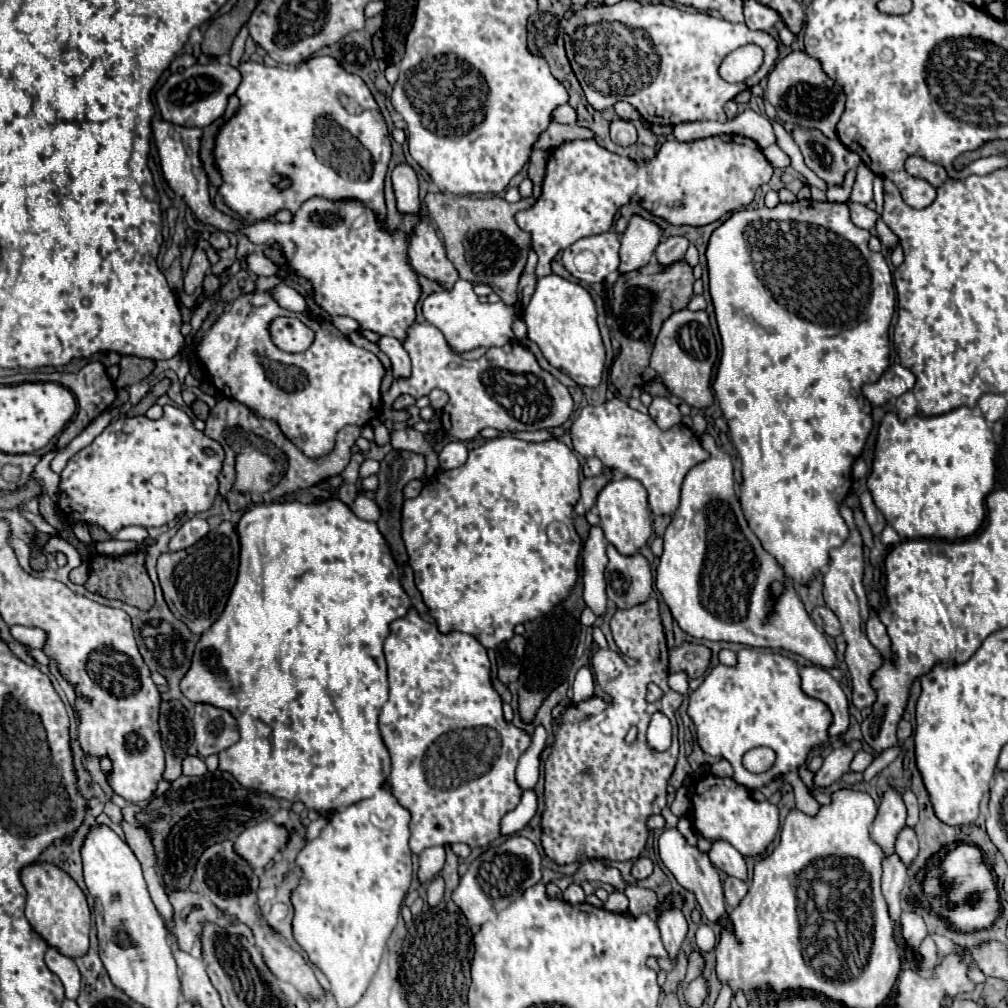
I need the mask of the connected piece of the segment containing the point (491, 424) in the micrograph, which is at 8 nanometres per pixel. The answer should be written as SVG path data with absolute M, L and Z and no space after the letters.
M414 322L404 338L404 348L412 358L412 374L392 382L390 390L382 396L384 408L392 408L392 402L402 394L422 398L428 396L430 390L440 388L448 394L448 404L442 410L442 428L448 436L462 442L476 438L482 428L524 432L562 426L574 410L568 388L552 374L542 370L536 358L520 342L490 348L480 360L462 360L448 348L442 332L436 326L428 322Z

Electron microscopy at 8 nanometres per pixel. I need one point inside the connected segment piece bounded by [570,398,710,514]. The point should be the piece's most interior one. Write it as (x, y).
(629, 442)

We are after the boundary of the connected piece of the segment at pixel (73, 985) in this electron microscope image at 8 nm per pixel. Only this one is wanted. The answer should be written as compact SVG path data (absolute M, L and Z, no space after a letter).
M48 946L46 950L46 966L62 980L66 988L66 998L76 998L80 992L80 972L70 956L64 956L58 948Z

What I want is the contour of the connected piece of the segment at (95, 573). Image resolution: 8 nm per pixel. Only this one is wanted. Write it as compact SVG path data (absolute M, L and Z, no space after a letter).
M134 552L134 554L126 554L126 556L118 556L118 558L92 554L90 578L86 580L84 586L86 586L86 590L98 592L104 598L116 598L116 600L122 600L140 610L148 610L154 604L154 586L144 568L144 552Z

